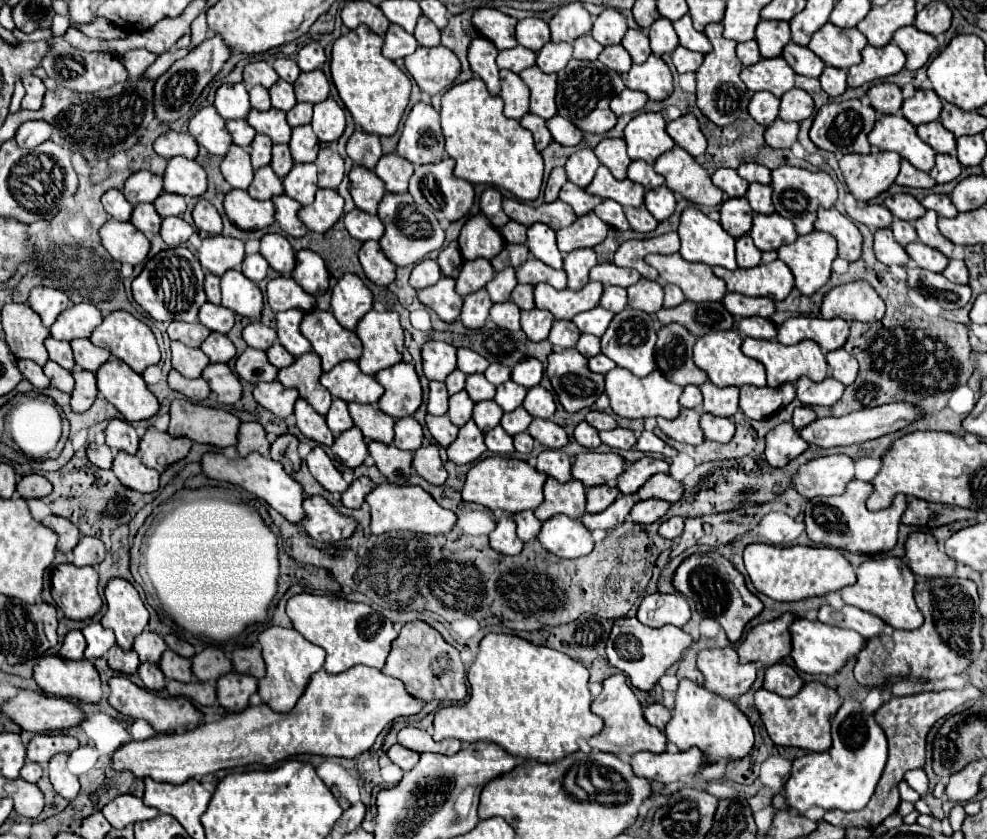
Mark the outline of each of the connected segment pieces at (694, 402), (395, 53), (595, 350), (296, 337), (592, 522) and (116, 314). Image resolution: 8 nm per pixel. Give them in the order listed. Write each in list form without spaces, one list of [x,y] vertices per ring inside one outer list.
[[[687,385],[683,389],[683,395],[681,395],[681,407],[687,407],[687,409],[697,409],[703,401],[703,395],[699,391],[699,387],[695,385]]]
[[[389,25],[385,33],[385,45],[383,45],[383,55],[391,61],[401,59],[411,55],[417,49],[417,41],[413,35],[409,35],[405,29],[399,25]]]
[[[581,335],[577,341],[577,351],[583,353],[583,357],[593,357],[601,353],[601,345],[599,345],[599,337],[595,335]]]
[[[299,309],[277,313],[277,337],[279,337],[279,343],[293,357],[301,357],[301,355],[311,351],[311,343],[299,331],[301,319],[303,319],[303,313]]]
[[[619,495],[617,501],[609,509],[605,509],[603,513],[595,513],[595,515],[583,515],[581,521],[591,531],[593,529],[611,529],[611,527],[617,527],[623,521],[627,521],[633,505],[635,505],[635,497]]]
[[[113,311],[111,315],[107,315],[103,323],[95,327],[91,335],[91,343],[103,349],[109,349],[117,359],[125,361],[135,373],[143,373],[149,365],[159,363],[159,345],[153,331],[127,311]]]

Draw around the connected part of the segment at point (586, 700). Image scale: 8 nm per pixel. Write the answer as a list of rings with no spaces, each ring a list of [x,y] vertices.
[[[489,633],[479,643],[479,653],[473,665],[469,667],[467,679],[471,683],[469,701],[465,701],[463,705],[441,707],[437,711],[433,735],[435,741],[443,741],[449,737],[467,743],[493,741],[505,747],[507,753],[515,757],[549,765],[575,753],[579,749],[577,745],[579,739],[589,739],[603,729],[603,719],[593,715],[589,709],[593,701],[587,689],[589,671],[579,661],[573,661],[571,657],[555,649],[531,645],[529,641],[515,635]]]

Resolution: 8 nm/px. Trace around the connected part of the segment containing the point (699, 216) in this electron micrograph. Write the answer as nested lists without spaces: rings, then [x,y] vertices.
[[[687,207],[679,223],[681,257],[691,263],[719,265],[735,271],[735,239],[723,231],[717,221],[711,221],[697,207]]]

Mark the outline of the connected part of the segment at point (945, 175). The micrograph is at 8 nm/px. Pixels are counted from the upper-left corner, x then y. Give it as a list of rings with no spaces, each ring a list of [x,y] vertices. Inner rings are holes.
[[[937,155],[937,163],[935,167],[931,169],[931,177],[937,181],[937,183],[949,183],[953,179],[957,179],[961,173],[961,165],[957,161],[957,157],[953,155]]]

